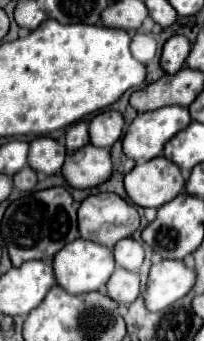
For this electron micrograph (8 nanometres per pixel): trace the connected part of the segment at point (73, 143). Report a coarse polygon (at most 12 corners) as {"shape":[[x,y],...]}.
{"shape":[[77,122],[67,130],[69,152],[89,144],[89,128]]}

